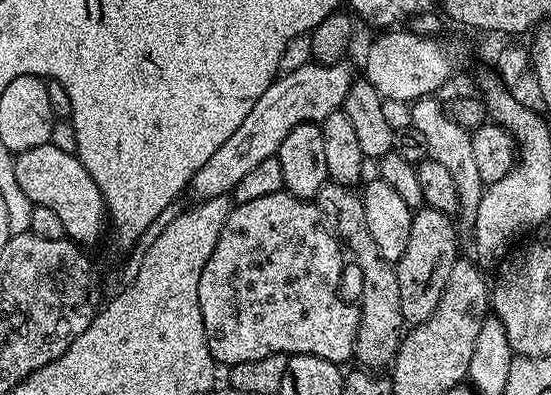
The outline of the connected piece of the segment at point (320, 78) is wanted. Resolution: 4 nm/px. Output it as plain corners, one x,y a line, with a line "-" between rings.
311,62
300,66
300,70
281,73
270,83
268,90
260,94
256,106
252,106
248,118
240,122
236,134
232,134
228,142
224,142
224,146
220,146
220,150
216,150
216,154
212,154
212,158
208,158
204,166
200,166
200,170
196,170
194,179
190,181
189,191
195,192
199,201
230,196
236,182
240,182
244,174
249,174
259,162
264,162
264,158
278,155
280,142
284,142
284,138
292,134
295,126
318,124
328,118
328,114
339,111
345,105
348,90
354,85
355,79
356,73
346,62

